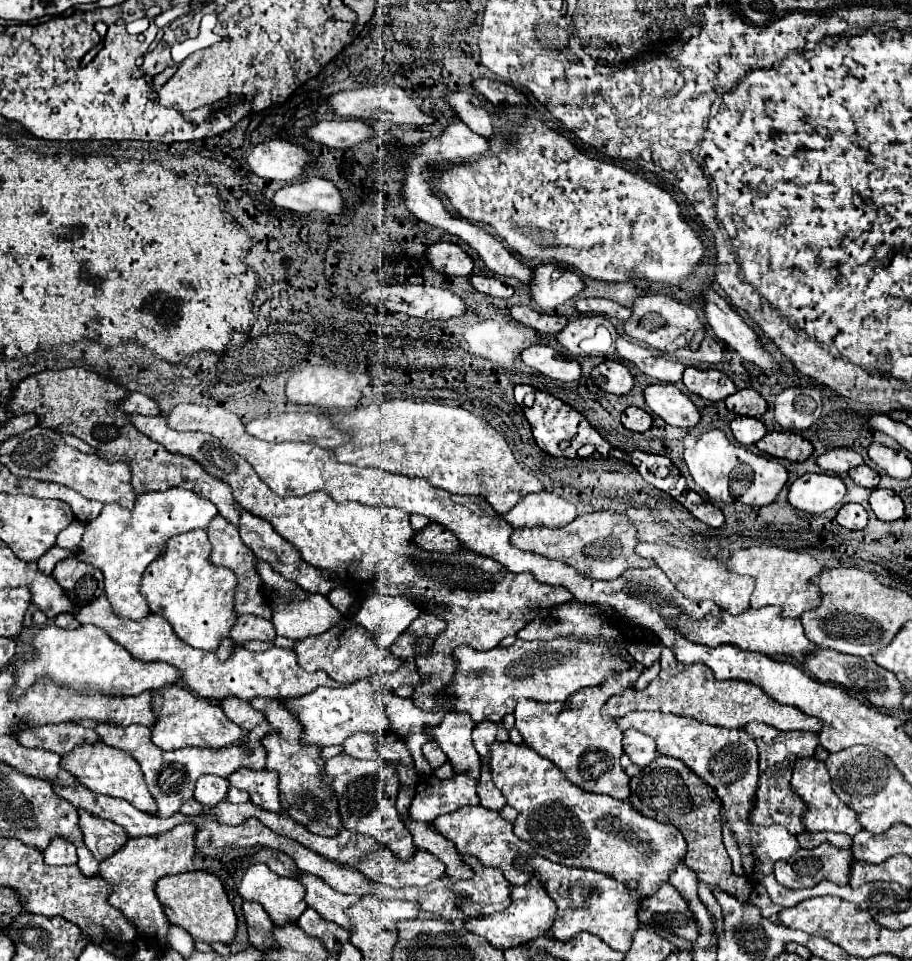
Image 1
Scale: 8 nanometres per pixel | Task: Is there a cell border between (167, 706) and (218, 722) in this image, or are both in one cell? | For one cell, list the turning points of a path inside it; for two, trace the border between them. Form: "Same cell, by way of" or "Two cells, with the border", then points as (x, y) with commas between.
Same cell, by way of (190, 711)

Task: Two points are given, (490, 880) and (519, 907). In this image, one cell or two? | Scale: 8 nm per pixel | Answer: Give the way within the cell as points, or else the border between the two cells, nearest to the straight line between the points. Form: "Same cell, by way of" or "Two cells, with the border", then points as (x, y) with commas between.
Two cells, with the border (467, 918), (478, 918), (480, 916), (492, 915), (492, 913), (499, 913), (501, 910), (506, 910), (506, 907), (510, 906), (511, 886)

